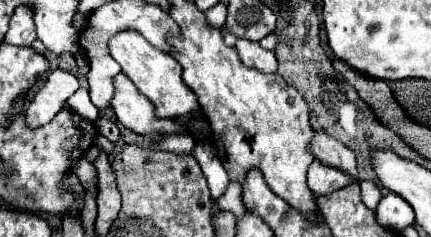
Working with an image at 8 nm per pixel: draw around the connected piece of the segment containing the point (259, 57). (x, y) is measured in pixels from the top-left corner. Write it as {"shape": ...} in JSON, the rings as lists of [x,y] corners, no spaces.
{"shape":[[[237,41],[235,43],[235,49],[237,49],[237,55],[239,59],[247,65],[247,67],[253,67],[253,69],[259,69],[263,73],[277,73],[277,57],[273,51],[267,51],[263,49],[259,43],[255,41]]]}

